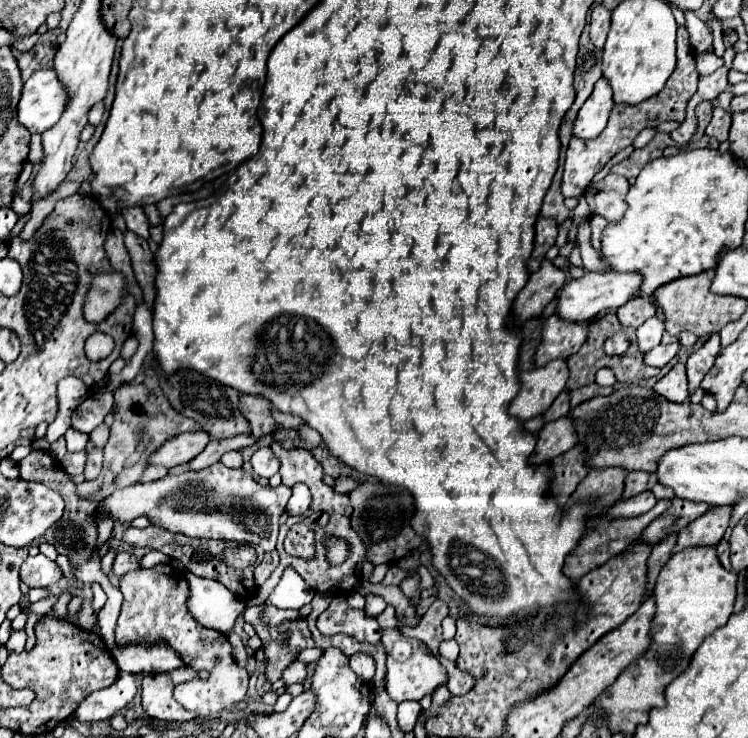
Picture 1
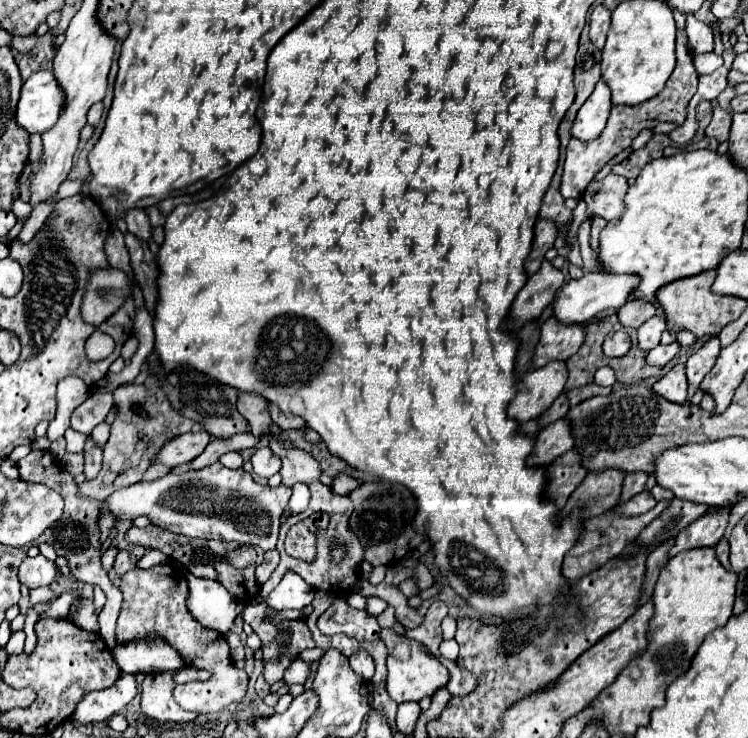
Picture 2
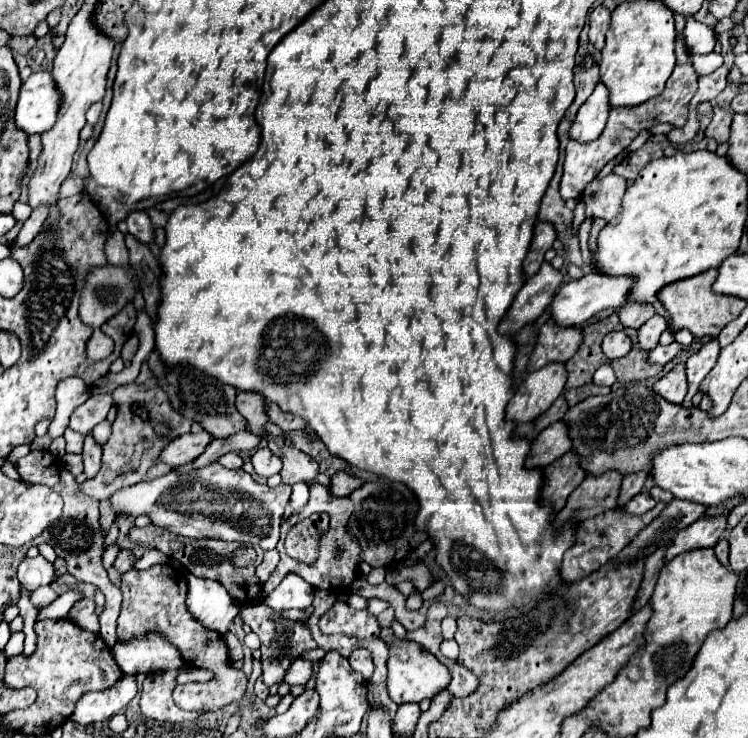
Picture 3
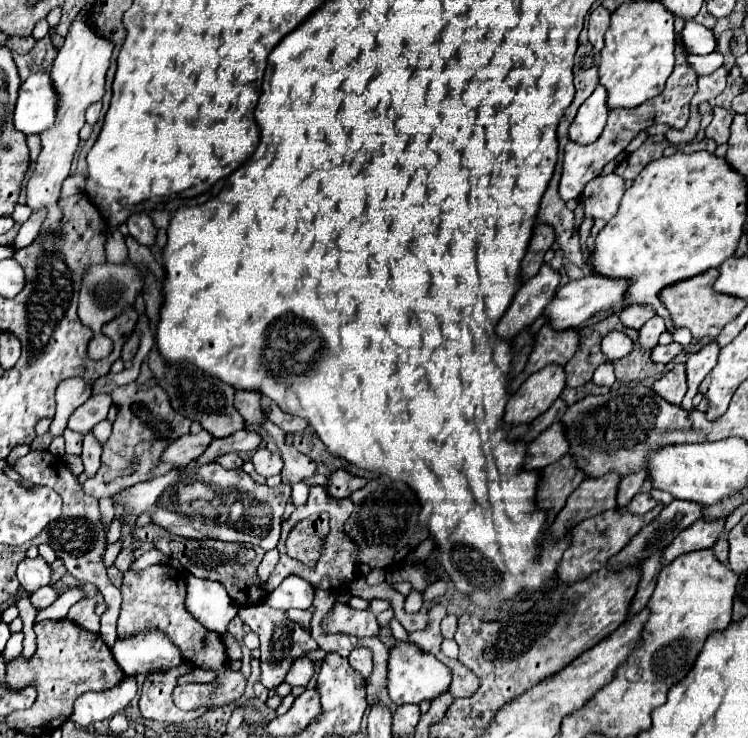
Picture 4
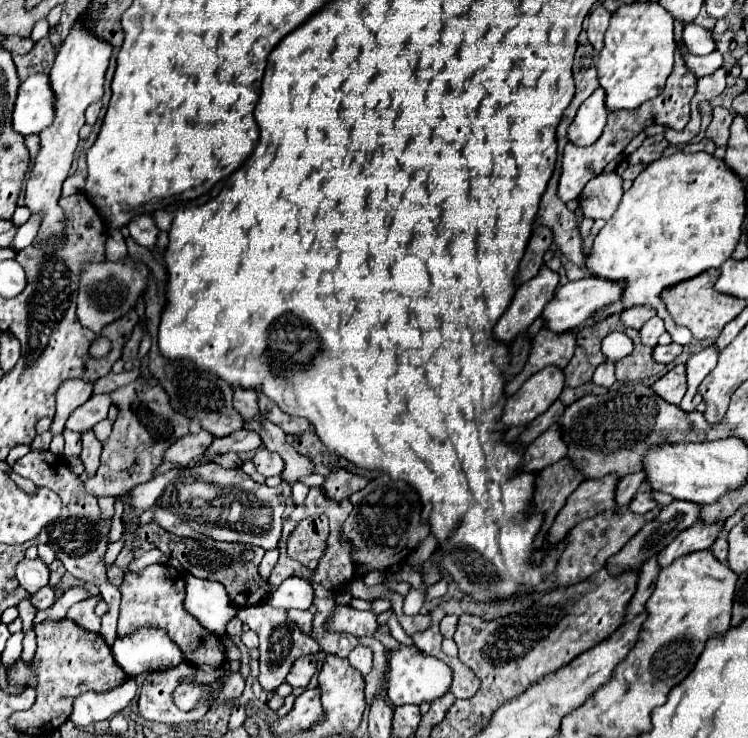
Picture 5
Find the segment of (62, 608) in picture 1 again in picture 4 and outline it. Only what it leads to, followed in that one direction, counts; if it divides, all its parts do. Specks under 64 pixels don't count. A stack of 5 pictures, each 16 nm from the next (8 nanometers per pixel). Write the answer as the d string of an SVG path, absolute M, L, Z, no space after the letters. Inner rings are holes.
M79 587L67 590L47 607L45 611L44 609L38 611L35 623L45 619L61 620L66 618L69 609L85 597L85 592Z

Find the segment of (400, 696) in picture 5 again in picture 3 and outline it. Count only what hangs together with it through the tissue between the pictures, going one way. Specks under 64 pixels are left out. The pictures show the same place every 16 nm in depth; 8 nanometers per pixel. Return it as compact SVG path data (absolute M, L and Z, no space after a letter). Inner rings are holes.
M383 628L382 640L388 646L388 694L396 704L404 702L420 702L424 698L432 698L438 694L442 688L448 686L450 682L450 672L448 668L430 652L424 652L420 644L414 640L398 638L392 628Z

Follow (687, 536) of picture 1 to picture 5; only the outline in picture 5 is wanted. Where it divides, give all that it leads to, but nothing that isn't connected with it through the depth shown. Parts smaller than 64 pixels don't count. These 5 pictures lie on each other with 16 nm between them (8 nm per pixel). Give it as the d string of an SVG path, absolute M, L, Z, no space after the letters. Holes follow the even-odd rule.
M698 520L694 526L680 532L672 540L672 544L668 544L660 552L660 566L672 564L672 560L676 560L682 554L690 554L690 552L696 552L696 550L710 548L710 544L716 542L716 536L722 532L722 528L724 528L724 522L704 524L702 520Z

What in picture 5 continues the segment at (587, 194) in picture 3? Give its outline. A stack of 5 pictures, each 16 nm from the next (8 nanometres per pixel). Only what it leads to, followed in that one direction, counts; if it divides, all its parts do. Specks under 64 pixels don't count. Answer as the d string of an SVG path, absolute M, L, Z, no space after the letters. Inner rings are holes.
M610 172L610 174L600 174L596 178L592 178L578 202L582 206L582 212L586 218L602 218L602 220L610 220L610 216L614 216L616 212L616 206L620 204L622 200L622 194L624 194L624 180L616 174L616 172Z

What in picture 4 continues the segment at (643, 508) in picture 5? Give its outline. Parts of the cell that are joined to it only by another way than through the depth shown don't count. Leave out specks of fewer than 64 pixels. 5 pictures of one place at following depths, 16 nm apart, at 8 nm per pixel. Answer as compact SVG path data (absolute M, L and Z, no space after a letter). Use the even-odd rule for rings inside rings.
M644 492L644 494L636 494L636 496L628 502L626 510L628 510L630 514L646 514L646 512L652 510L654 506L656 506L656 500L654 500L648 492Z

